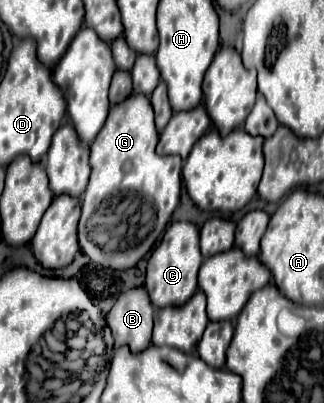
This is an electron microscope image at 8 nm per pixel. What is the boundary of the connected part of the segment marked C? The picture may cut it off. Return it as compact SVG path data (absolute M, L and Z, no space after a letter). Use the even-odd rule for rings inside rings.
M185 221L171 223L147 263L145 289L149 291L153 307L179 307L187 303L197 291L197 271L201 261L203 257L199 249L199 229L193 223Z

